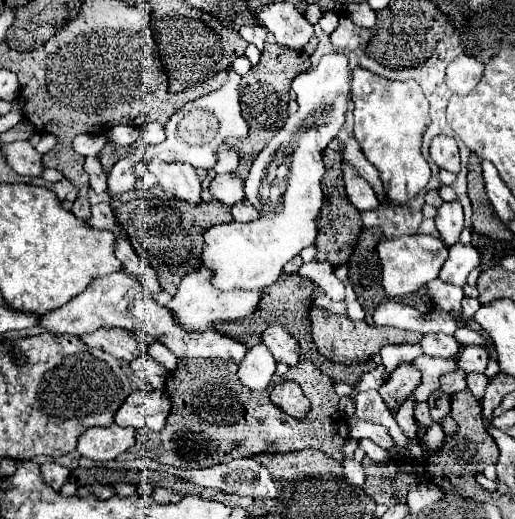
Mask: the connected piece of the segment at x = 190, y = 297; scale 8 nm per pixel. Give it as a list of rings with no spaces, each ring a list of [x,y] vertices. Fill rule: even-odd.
[[[202,267],[198,271],[188,273],[182,279],[182,283],[178,285],[178,293],[174,295],[168,307],[186,329],[206,329],[206,327],[212,327],[212,323],[216,321],[230,321],[230,319],[234,321],[234,319],[248,317],[250,313],[254,313],[260,299],[262,299],[262,291],[246,291],[246,289],[236,289],[236,291],[226,291],[226,293],[218,291],[212,285],[210,269]]]

